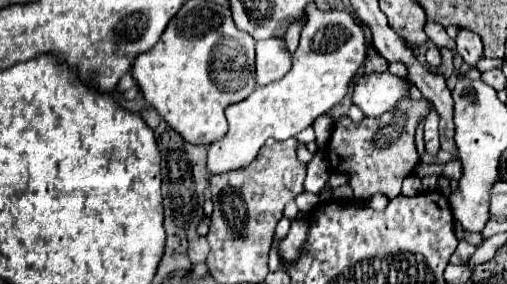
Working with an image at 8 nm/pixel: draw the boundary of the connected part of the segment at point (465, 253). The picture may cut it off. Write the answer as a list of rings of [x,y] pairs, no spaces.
[[[460,241],[458,247],[456,247],[456,251],[454,251],[454,255],[452,255],[452,259],[450,259],[450,263],[466,263],[472,257],[474,251],[476,251],[474,245],[470,245],[466,241]]]

